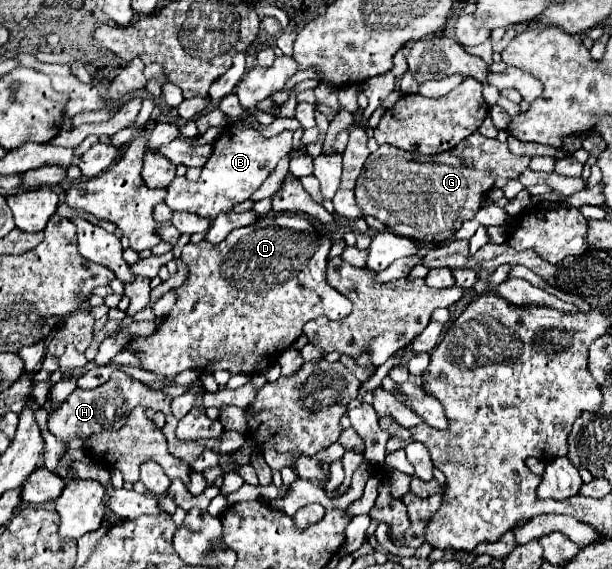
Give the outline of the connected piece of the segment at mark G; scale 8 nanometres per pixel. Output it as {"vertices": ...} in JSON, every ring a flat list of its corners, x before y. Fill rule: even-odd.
{"vertices":[[470,135,458,147,440,155,416,155,402,151,394,145,380,145,374,151,356,181,356,199,364,215,380,219,392,233,414,239,420,247,452,237,464,221,472,219,482,203,488,199,490,189,498,177,516,179,530,163,528,155,512,155,506,143,498,139],[408,211,414,213,408,225]]}

